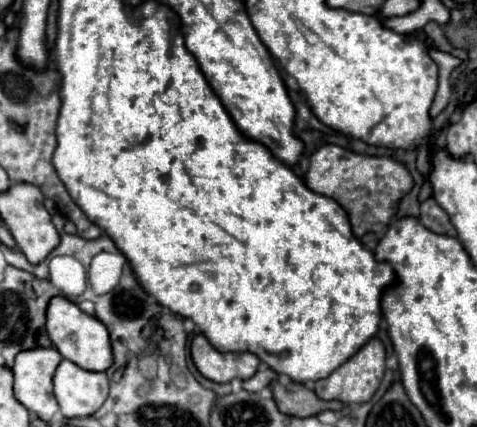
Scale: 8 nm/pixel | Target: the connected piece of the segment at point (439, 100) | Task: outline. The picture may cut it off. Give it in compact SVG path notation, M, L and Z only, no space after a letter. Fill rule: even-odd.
M431 48L431 58L435 62L441 64L441 74L439 74L439 88L437 88L437 94L435 94L435 100L433 100L433 106L429 108L429 116L435 118L449 102L449 96L451 96L451 86L449 86L449 72L455 68L455 66L449 66L453 62L453 58L449 54L441 56L439 50ZM439 54L439 56L437 56Z

